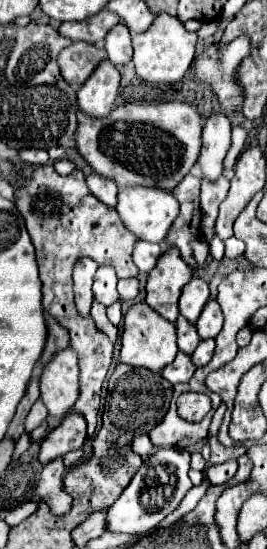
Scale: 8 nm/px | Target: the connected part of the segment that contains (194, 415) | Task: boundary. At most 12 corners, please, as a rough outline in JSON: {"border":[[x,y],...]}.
{"border":[[182,393],[178,415],[200,421],[210,411],[210,397],[204,393]]}

